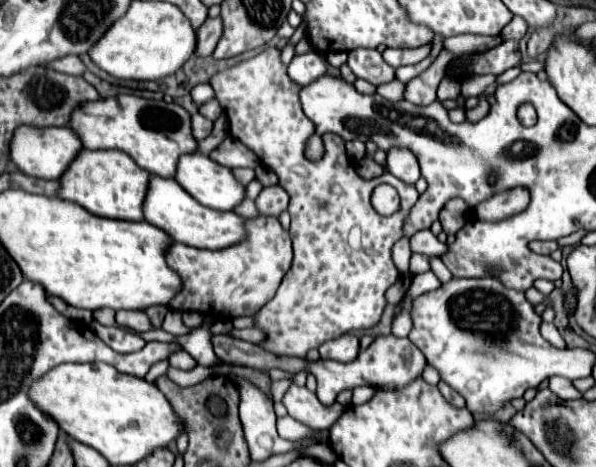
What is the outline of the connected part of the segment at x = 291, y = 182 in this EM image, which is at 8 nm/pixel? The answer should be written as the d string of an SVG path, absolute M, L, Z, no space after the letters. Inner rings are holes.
M271 47L255 55L253 59L241 61L231 69L219 71L211 79L211 87L215 91L217 101L227 113L229 131L235 139L245 143L265 167L275 171L279 177L279 185L285 187L289 193L289 213L291 213L291 241L293 241L293 265L285 273L275 297L265 303L255 315L255 327L261 329L267 339L259 341L257 345L277 357L299 357L303 359L309 349L319 349L325 341L337 339L349 331L367 331L381 321L385 311L387 289L399 279L399 269L393 263L391 249L403 237L403 225L409 217L409 209L417 203L419 193L415 185L405 185L405 181L393 177L391 173L383 173L375 179L363 179L349 163L351 159L345 153L343 139L325 133L325 155L317 161L305 157L305 145L309 137L315 133L315 125L305 117L301 103L299 103L299 85L287 77L287 67L279 59L279 49ZM389 183L399 191L401 209L389 217L379 215L371 207L371 191L381 185Z

